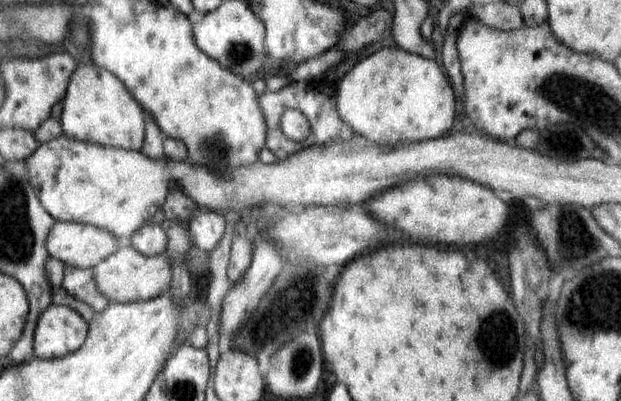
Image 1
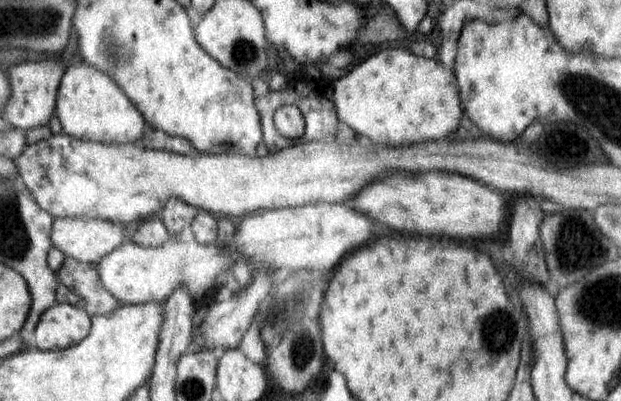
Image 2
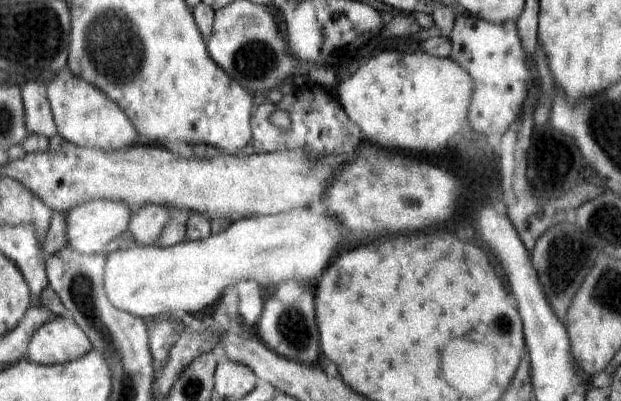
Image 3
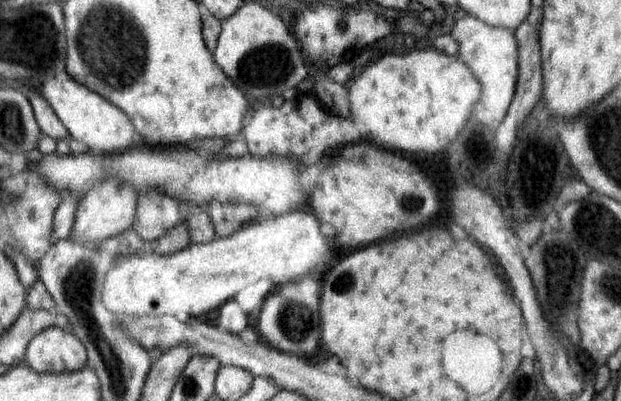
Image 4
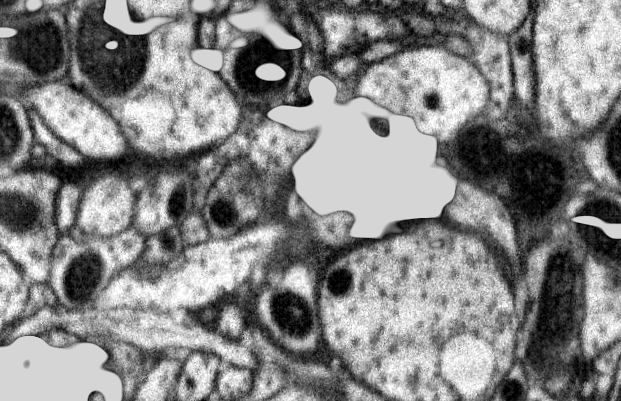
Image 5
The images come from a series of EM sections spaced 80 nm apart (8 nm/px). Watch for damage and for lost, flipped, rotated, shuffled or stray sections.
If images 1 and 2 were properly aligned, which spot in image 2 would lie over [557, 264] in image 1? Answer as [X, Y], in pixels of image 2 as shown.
[556, 265]

